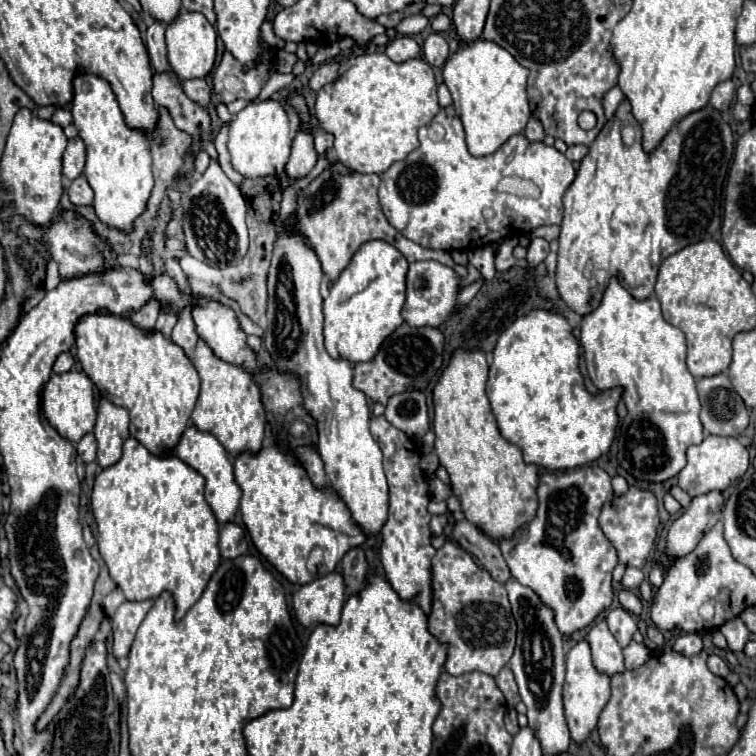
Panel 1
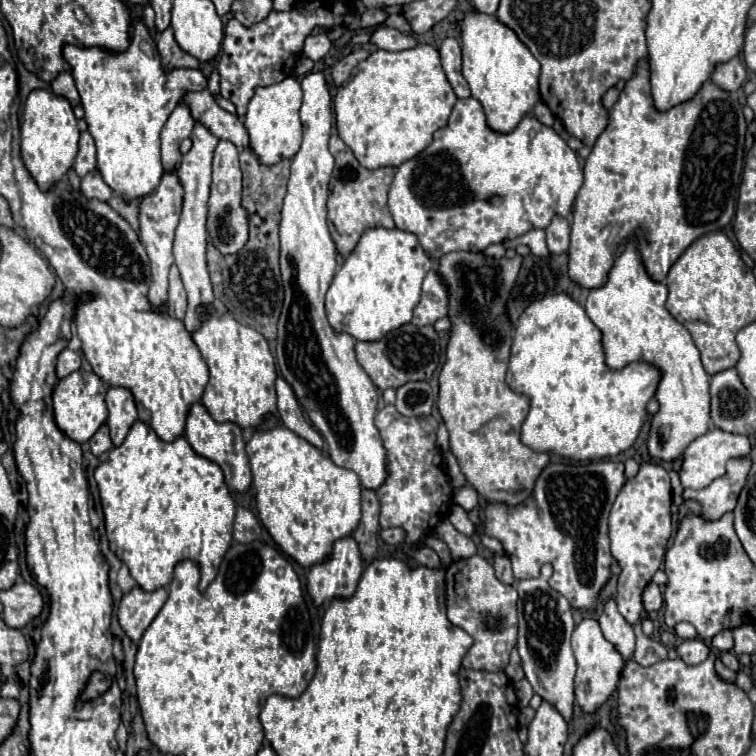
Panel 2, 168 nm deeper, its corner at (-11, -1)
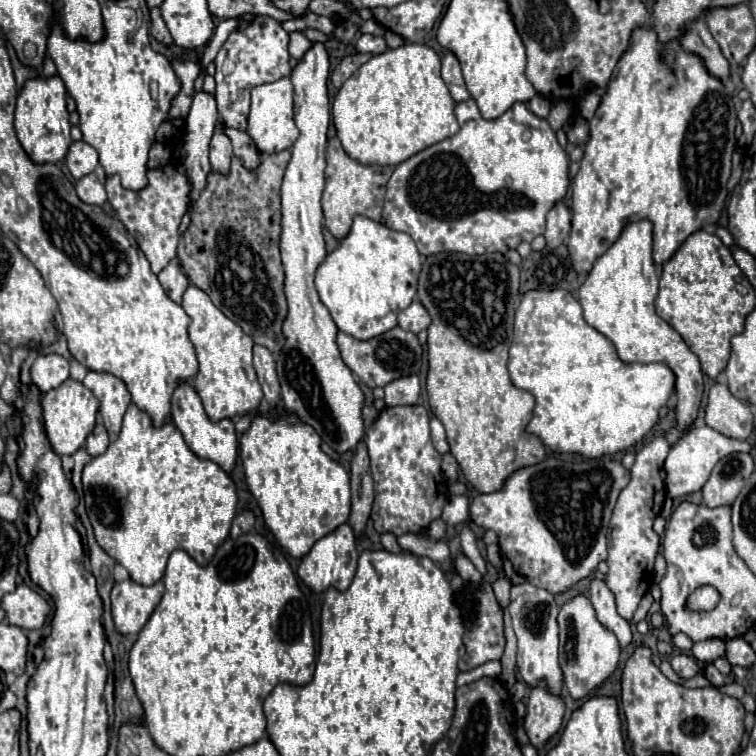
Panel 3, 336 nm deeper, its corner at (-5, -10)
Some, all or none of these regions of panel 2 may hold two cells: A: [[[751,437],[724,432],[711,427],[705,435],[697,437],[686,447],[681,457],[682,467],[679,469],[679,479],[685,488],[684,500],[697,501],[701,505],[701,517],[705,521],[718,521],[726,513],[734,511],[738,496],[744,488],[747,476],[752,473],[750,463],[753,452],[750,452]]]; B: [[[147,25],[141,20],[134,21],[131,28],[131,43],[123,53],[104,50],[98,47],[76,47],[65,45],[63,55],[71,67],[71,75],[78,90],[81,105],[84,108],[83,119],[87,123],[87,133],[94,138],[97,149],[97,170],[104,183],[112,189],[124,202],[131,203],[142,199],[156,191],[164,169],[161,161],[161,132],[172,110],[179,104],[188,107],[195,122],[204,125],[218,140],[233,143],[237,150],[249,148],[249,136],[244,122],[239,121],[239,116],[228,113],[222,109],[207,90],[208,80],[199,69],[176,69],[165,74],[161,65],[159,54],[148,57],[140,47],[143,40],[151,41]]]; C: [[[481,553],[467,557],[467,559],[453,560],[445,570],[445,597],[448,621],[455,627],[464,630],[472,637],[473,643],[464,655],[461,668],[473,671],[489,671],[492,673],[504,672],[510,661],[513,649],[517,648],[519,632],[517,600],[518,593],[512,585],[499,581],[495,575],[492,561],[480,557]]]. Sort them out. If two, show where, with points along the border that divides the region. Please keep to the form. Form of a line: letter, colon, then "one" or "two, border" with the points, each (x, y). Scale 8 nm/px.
A: two, border (751, 456), (730, 458), (725, 464), (724, 474), (702, 488), (685, 488)
B: two, border (206, 90), (187, 90), (178, 100), (179, 103)
C: one

